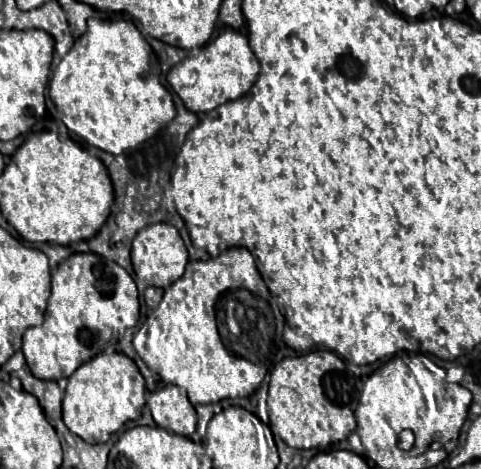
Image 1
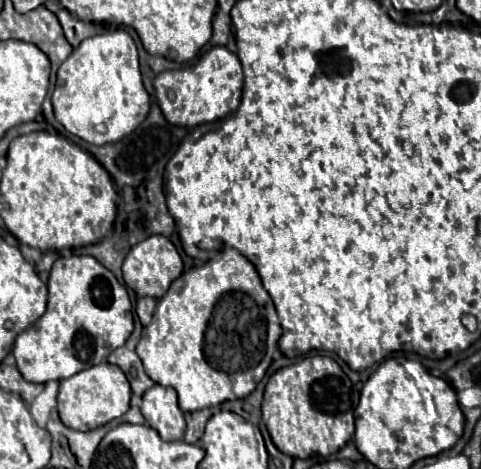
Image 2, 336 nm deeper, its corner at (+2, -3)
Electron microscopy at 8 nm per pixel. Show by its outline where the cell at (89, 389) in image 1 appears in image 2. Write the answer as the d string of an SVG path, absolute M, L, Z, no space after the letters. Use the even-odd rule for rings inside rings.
M105 362L89 369L75 373L69 379L63 379L59 385L57 395L57 409L61 421L77 431L89 431L103 427L105 423L125 415L129 411L129 399L131 399L131 387L125 377L125 373L119 367Z

